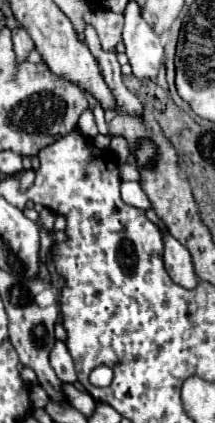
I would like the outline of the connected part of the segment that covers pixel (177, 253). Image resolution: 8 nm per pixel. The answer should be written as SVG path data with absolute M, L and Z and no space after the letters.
M163 235L163 241L165 241L163 259L165 259L165 269L169 277L185 289L195 289L199 279L193 267L191 253L177 239L171 239L171 235Z

